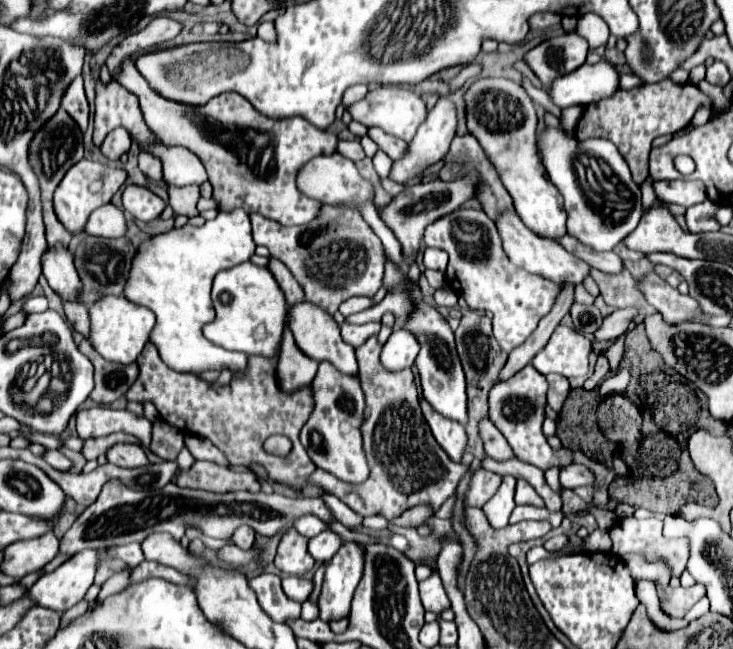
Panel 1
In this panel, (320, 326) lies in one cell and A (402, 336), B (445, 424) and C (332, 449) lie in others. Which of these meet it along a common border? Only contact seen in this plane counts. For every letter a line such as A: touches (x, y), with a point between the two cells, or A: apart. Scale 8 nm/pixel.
A: apart
B: apart
C: touches (338, 368)

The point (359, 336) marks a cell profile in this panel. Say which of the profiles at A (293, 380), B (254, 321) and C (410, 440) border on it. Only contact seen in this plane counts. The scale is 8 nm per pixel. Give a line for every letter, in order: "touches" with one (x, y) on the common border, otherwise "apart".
A: apart
B: apart
C: touches (365, 340)

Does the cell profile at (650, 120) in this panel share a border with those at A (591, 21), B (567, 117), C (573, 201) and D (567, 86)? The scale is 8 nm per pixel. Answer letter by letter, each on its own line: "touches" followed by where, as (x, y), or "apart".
A: apart
B: touches (579, 120)
C: touches (617, 149)
D: touches (604, 99)

